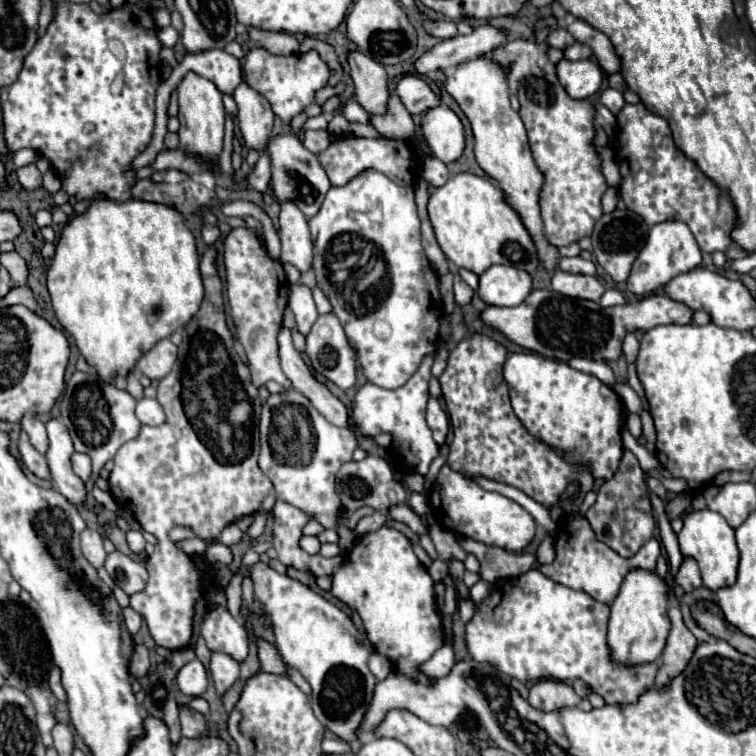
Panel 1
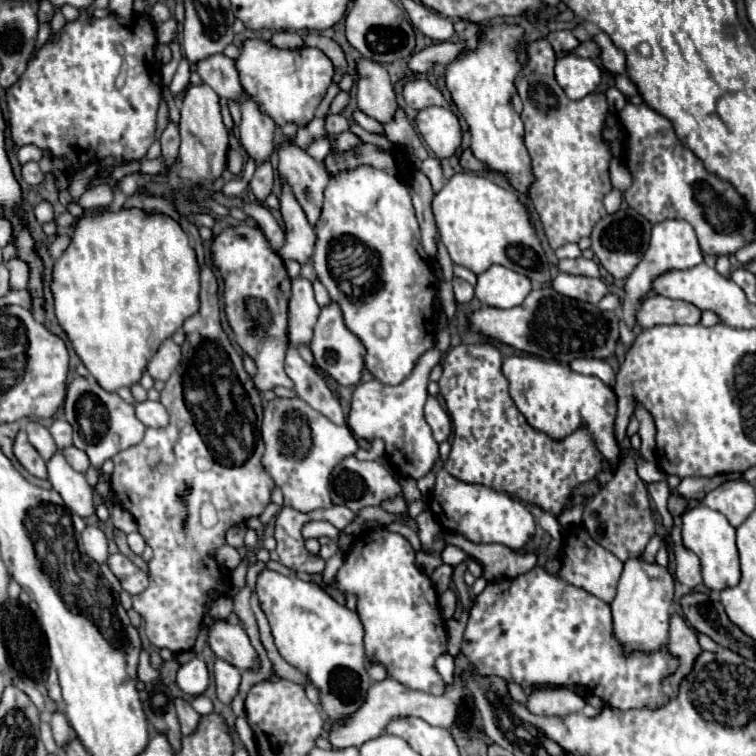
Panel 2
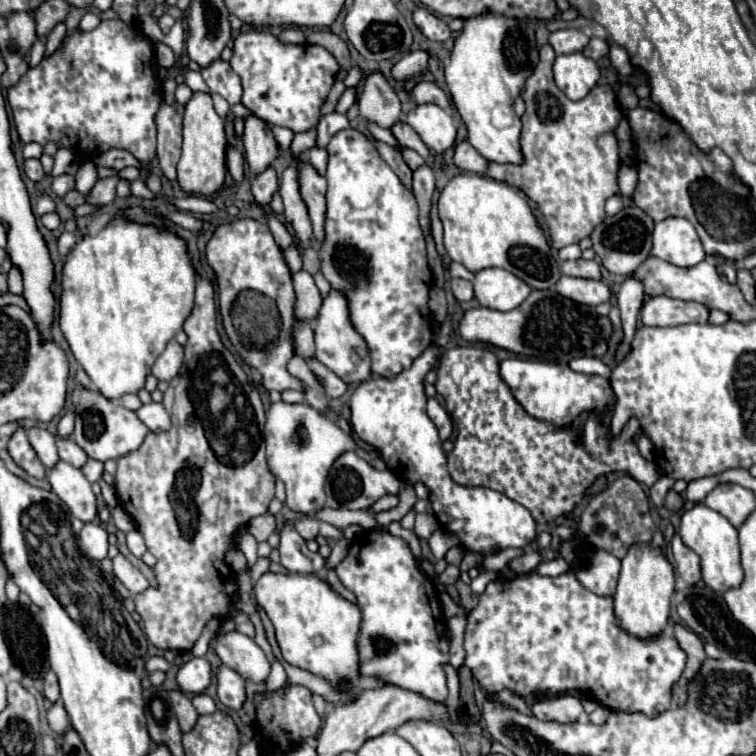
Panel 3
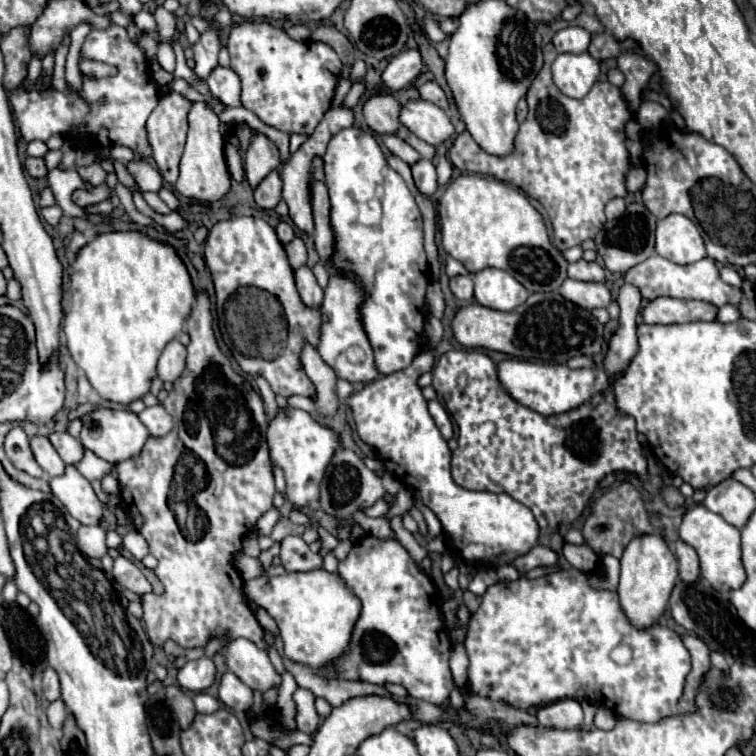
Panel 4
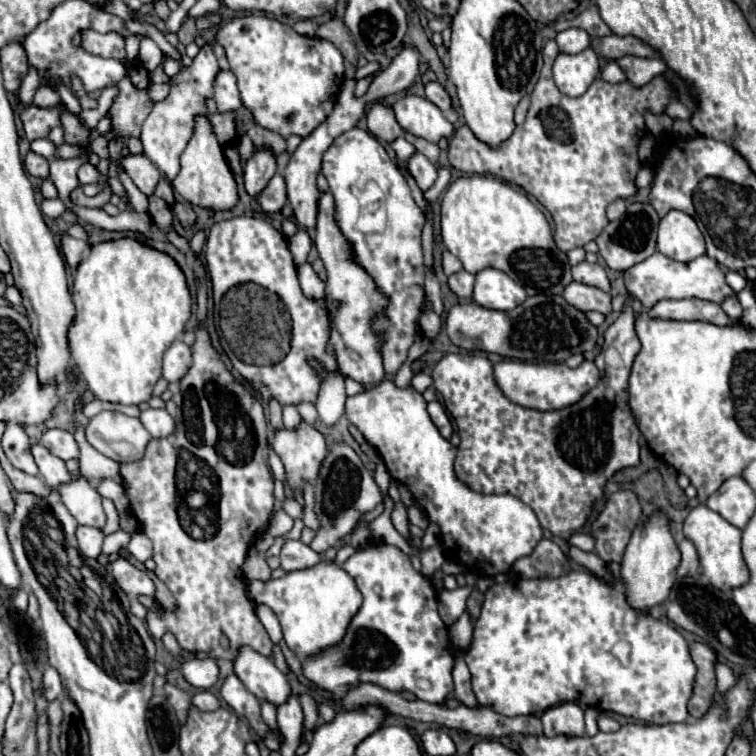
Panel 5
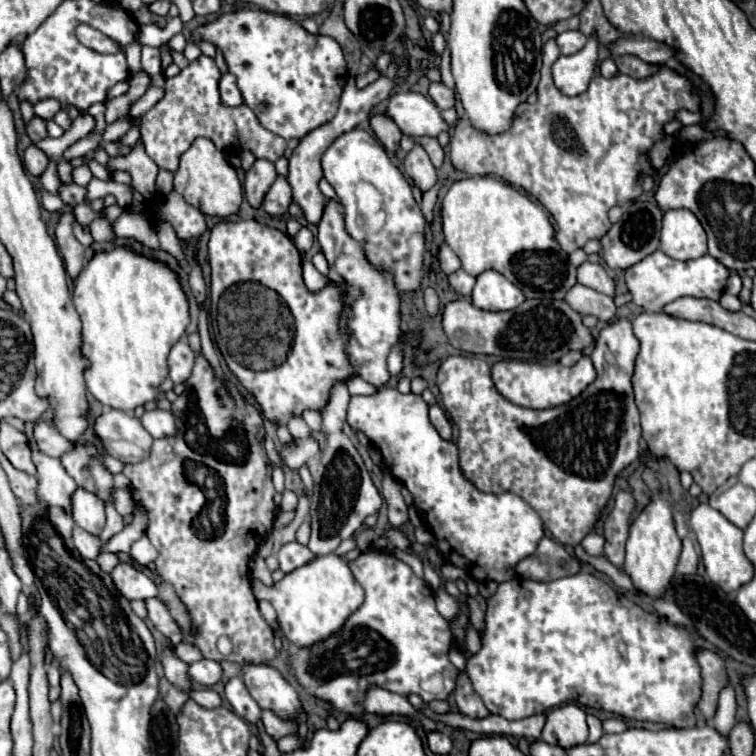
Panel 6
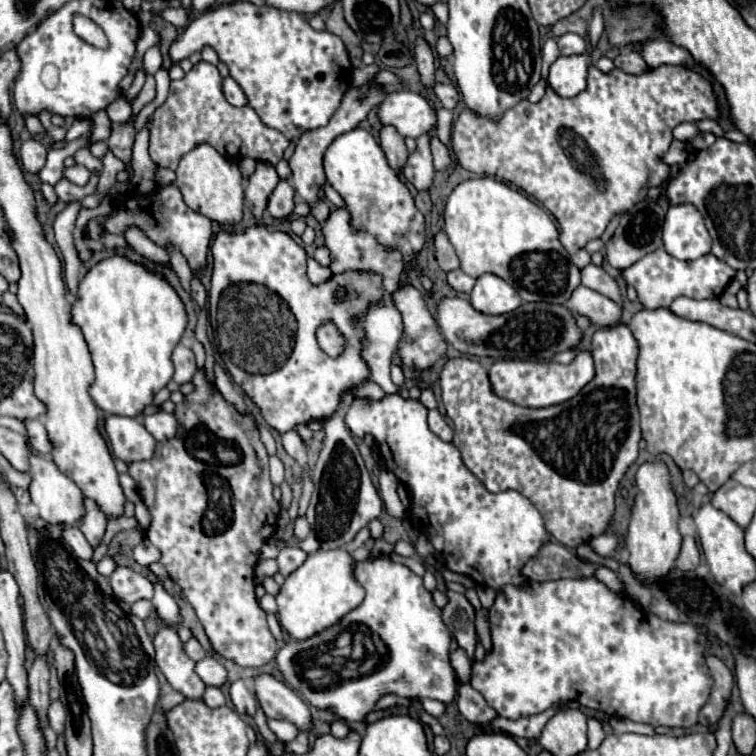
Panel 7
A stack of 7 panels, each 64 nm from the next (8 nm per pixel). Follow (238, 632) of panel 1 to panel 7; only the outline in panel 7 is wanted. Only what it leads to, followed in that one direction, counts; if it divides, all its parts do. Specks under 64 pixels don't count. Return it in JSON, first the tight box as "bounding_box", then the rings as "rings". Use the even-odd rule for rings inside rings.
{"bounding_box":[252,674,312,734],"rings":[[[268,674],[252,678],[252,688],[268,718],[288,720],[300,732],[312,734],[312,714],[308,704],[292,688]]]}

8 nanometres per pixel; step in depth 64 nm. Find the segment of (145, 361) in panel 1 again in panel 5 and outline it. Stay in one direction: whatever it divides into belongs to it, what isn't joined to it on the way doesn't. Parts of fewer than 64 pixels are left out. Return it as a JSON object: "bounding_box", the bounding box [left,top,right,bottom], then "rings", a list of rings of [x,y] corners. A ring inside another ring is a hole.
{"bounding_box":[162,340,192,382],"rings":[[[176,340],[164,354],[164,372],[162,376],[168,382],[178,382],[188,368],[192,366],[192,350],[182,340]]]}

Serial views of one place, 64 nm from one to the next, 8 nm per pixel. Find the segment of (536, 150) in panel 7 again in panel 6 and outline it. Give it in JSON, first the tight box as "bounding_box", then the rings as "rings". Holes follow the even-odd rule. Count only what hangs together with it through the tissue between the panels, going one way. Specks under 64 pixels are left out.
{"bounding_box":[450,40,702,254],"rings":[[[548,40],[542,52],[540,84],[538,84],[538,102],[536,104],[520,104],[512,116],[512,124],[502,134],[486,134],[470,124],[468,118],[460,118],[452,128],[450,138],[450,160],[454,168],[468,172],[472,176],[498,176],[512,186],[524,188],[530,196],[534,196],[556,220],[558,232],[556,240],[564,252],[572,254],[582,248],[592,238],[602,238],[610,228],[608,210],[612,206],[622,206],[624,202],[632,202],[642,194],[640,180],[650,174],[656,176],[658,170],[652,168],[648,152],[650,148],[664,140],[664,126],[676,118],[678,110],[698,112],[702,98],[692,86],[692,82],[674,72],[668,66],[662,66],[656,74],[636,80],[626,74],[616,74],[612,78],[604,78],[600,72],[594,74],[588,92],[568,98],[564,96],[552,82],[550,66],[558,58],[556,40]]]}

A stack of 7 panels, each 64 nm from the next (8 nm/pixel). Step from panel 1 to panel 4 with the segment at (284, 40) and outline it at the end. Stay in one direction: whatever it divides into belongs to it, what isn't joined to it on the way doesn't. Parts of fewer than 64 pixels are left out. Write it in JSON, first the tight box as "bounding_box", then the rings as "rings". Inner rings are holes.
{"bounding_box":[288,24,312,40],"rings":[[[296,24],[296,26],[290,26],[288,28],[288,34],[294,38],[294,40],[308,40],[312,30],[306,26],[306,24]]]}

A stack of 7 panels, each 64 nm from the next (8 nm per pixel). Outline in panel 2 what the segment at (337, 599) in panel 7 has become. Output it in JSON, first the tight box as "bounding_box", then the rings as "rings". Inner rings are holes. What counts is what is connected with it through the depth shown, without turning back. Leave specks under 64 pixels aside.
{"bounding_box":[256,570,370,722],"rings":[[[262,570],[256,582],[256,594],[266,618],[272,626],[272,636],[280,656],[310,676],[320,690],[322,712],[332,722],[356,712],[370,686],[370,676],[364,656],[364,630],[358,612],[338,604],[316,582],[300,580],[298,576],[282,576],[272,570]]]}

